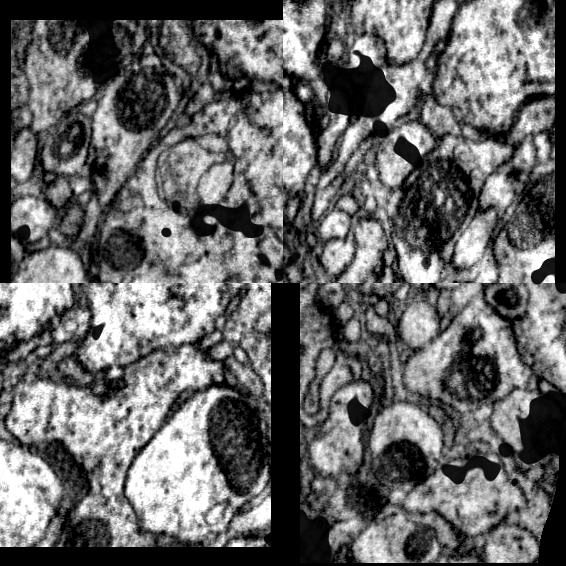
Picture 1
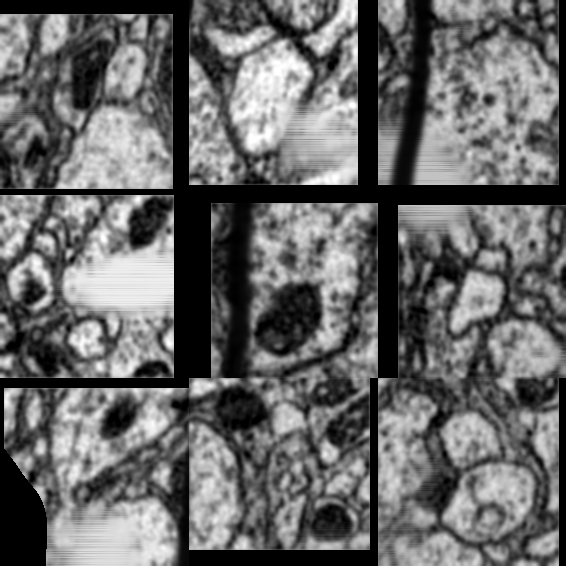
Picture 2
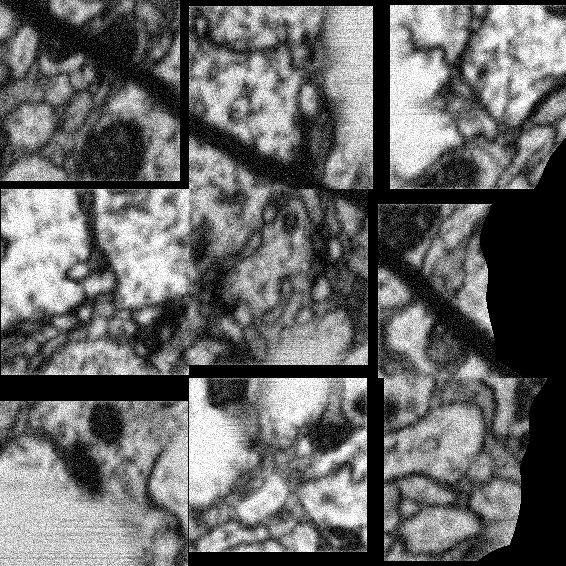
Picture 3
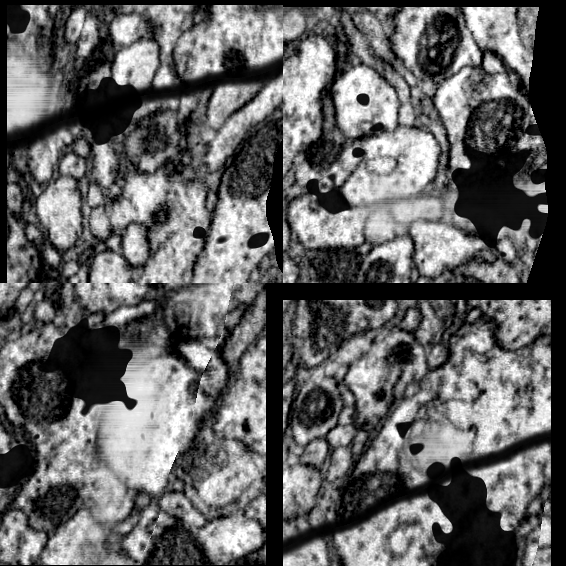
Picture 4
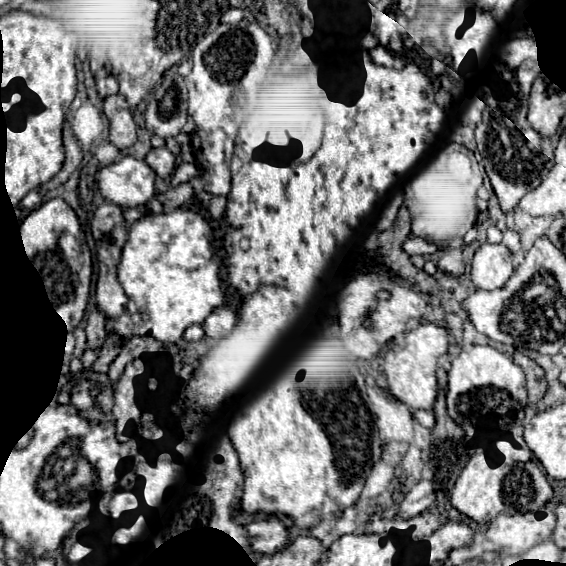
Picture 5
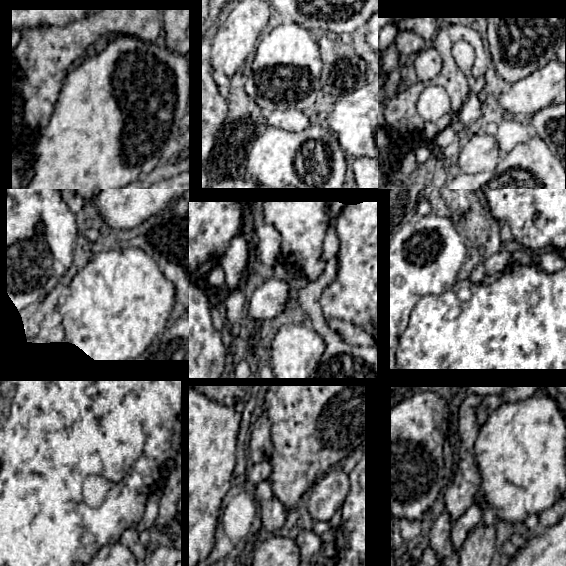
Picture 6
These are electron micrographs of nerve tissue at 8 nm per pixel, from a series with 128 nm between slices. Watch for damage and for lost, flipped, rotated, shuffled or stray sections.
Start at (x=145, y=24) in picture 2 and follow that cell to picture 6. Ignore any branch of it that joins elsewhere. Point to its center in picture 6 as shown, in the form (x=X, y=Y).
(x=310, y=544)

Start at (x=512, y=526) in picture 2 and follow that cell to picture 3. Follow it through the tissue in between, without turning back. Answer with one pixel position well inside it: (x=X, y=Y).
(x=461, y=440)

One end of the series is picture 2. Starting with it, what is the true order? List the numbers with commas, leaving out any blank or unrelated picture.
2, 4, 3, 1, 5, 6

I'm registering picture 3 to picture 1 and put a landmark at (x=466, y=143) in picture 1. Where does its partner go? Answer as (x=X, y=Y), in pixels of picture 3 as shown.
(x=481, y=132)

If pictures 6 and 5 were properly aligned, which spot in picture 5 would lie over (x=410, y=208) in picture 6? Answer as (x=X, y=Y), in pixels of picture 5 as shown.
(x=212, y=15)

